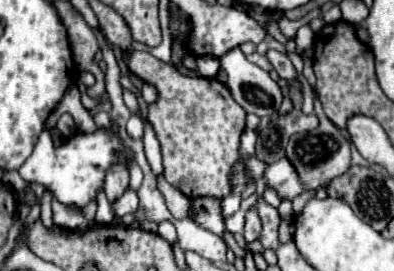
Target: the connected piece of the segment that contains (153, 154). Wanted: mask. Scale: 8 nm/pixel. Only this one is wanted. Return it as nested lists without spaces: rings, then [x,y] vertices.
[[[143,121],[145,123],[145,135],[143,135],[143,143],[145,143],[145,155],[147,155],[147,161],[151,165],[151,169],[155,171],[155,175],[159,175],[163,171],[163,165],[161,165],[161,151],[159,151],[159,141],[155,137],[155,131],[151,127],[149,121]]]

